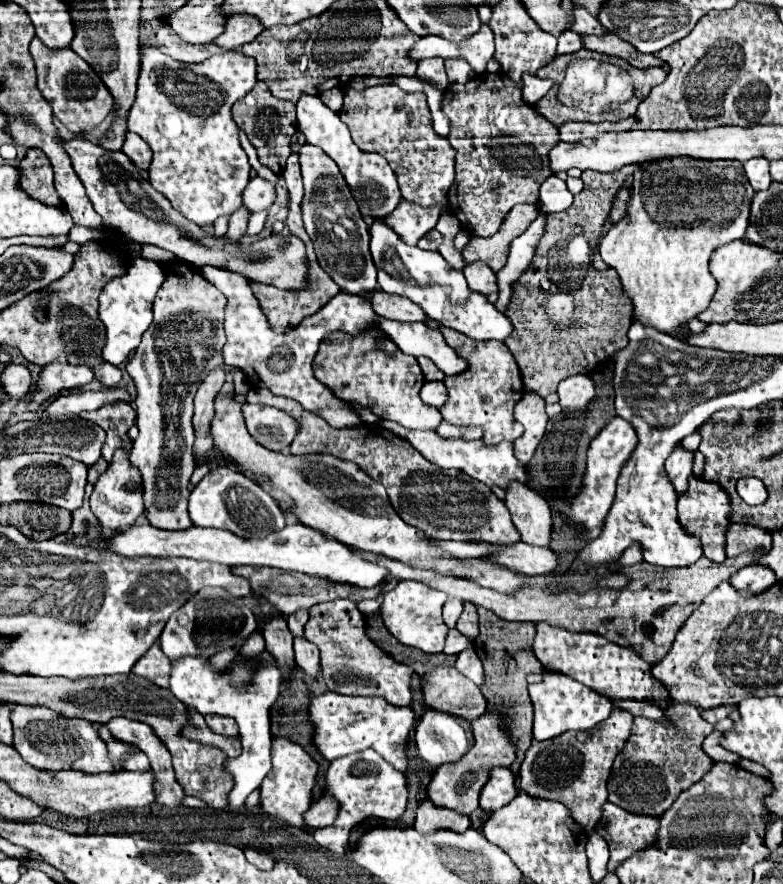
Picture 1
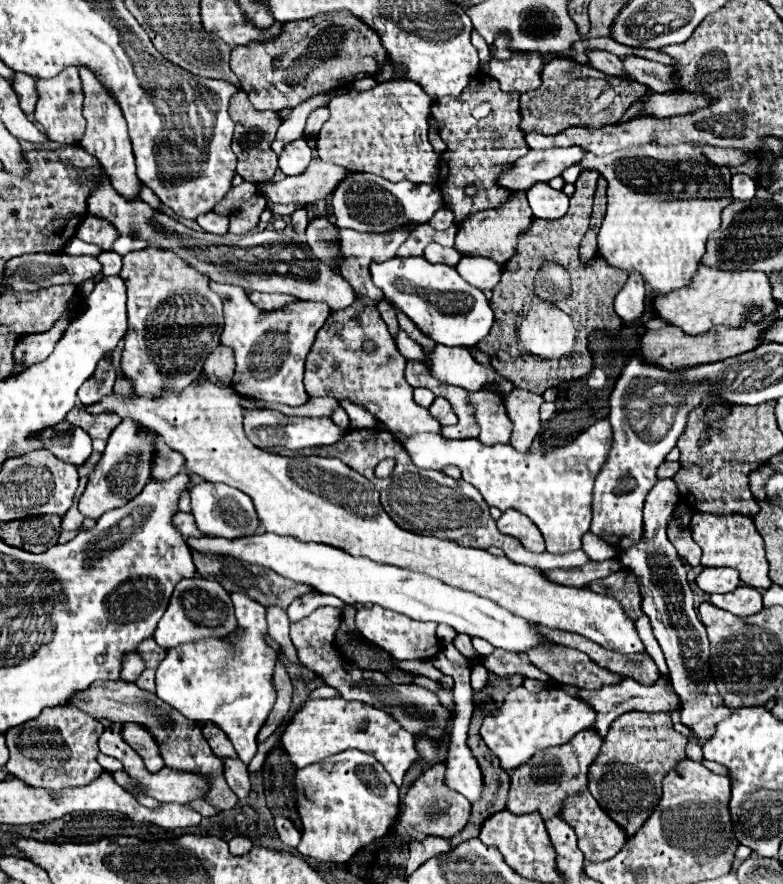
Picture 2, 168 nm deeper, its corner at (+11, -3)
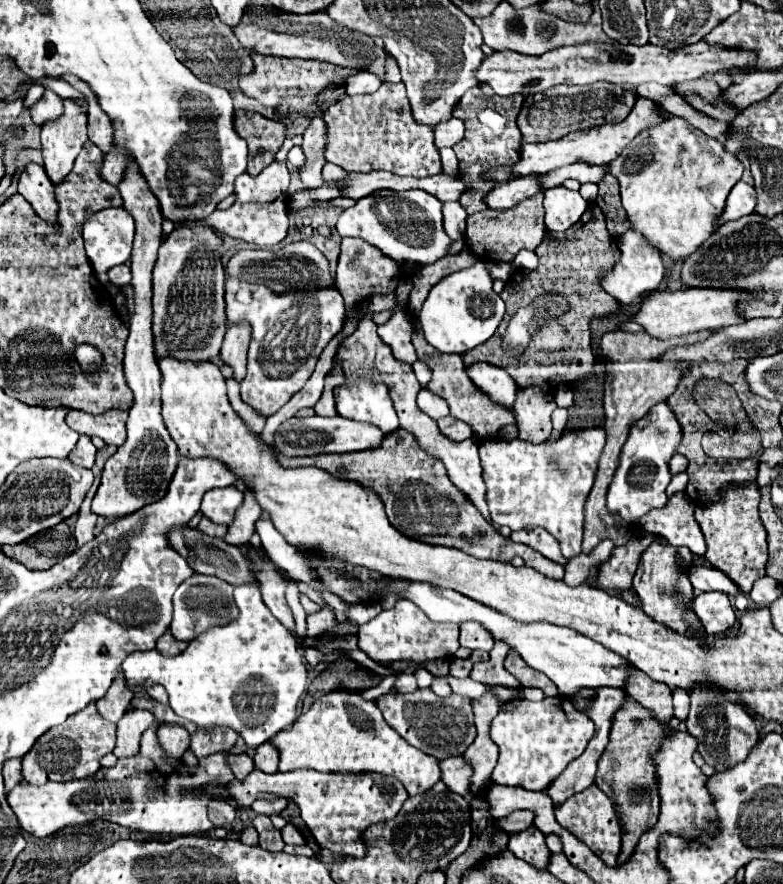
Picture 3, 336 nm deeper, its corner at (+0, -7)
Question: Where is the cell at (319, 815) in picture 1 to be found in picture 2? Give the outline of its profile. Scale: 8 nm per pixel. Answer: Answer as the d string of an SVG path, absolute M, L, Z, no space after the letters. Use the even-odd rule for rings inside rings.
M276 817L276 831L278 831L280 839L282 839L288 847L292 847L292 849L298 847L298 843L300 843L300 831L298 831L298 827L296 827L290 819L286 819L286 817Z

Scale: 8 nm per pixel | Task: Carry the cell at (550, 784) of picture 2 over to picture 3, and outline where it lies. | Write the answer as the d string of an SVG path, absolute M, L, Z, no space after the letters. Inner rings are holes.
M515 811L505 819L499 819L499 831L511 835L511 831L523 831L529 825L533 825L533 813L531 811Z

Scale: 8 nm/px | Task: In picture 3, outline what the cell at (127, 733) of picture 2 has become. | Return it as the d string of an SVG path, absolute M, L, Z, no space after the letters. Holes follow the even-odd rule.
M163 723L157 731L157 737L167 757L173 757L173 759L181 759L181 755L189 749L189 743L191 743L191 735L187 735L187 729L175 723Z

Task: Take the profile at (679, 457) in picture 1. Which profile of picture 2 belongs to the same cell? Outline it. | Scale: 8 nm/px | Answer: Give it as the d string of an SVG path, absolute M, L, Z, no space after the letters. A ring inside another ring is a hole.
M656 479L644 503L644 539L636 549L620 553L620 563L638 577L642 609L650 617L654 637L658 639L670 669L672 687L682 703L682 723L694 731L694 737L708 739L714 733L716 723L726 719L732 711L724 707L710 675L708 637L694 607L694 593L686 579L686 567L678 561L678 553L666 537L666 525L678 501L680 493L676 483L672 479Z

